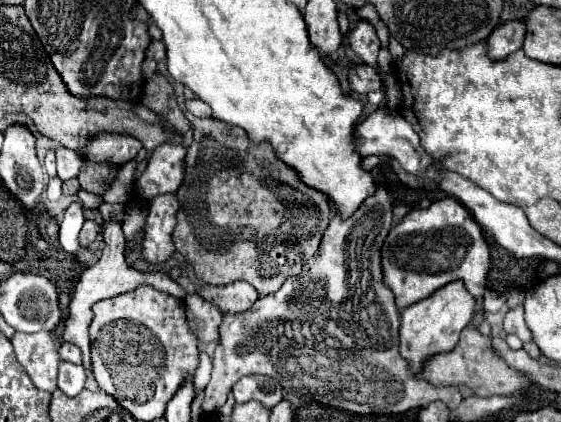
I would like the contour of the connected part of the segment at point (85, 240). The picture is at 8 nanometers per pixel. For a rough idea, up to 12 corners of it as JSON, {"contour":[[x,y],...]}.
{"contour":[[85,221],[79,243],[87,247],[99,235],[99,225],[95,221]]}

